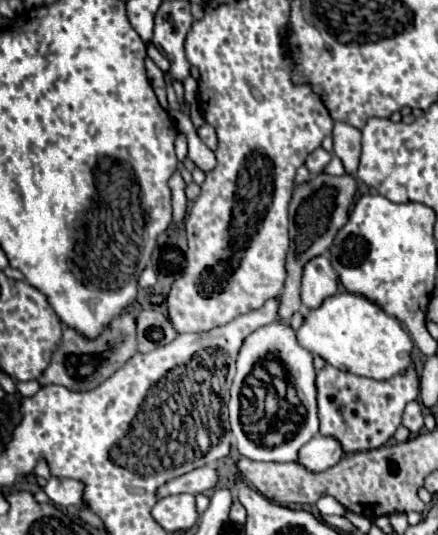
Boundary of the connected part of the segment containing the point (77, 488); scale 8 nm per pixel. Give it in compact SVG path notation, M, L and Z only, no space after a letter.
M52 476L48 480L48 484L44 486L44 492L48 494L48 498L54 504L60 506L72 506L72 504L82 504L82 496L84 496L84 482L74 480L74 478L58 478Z

